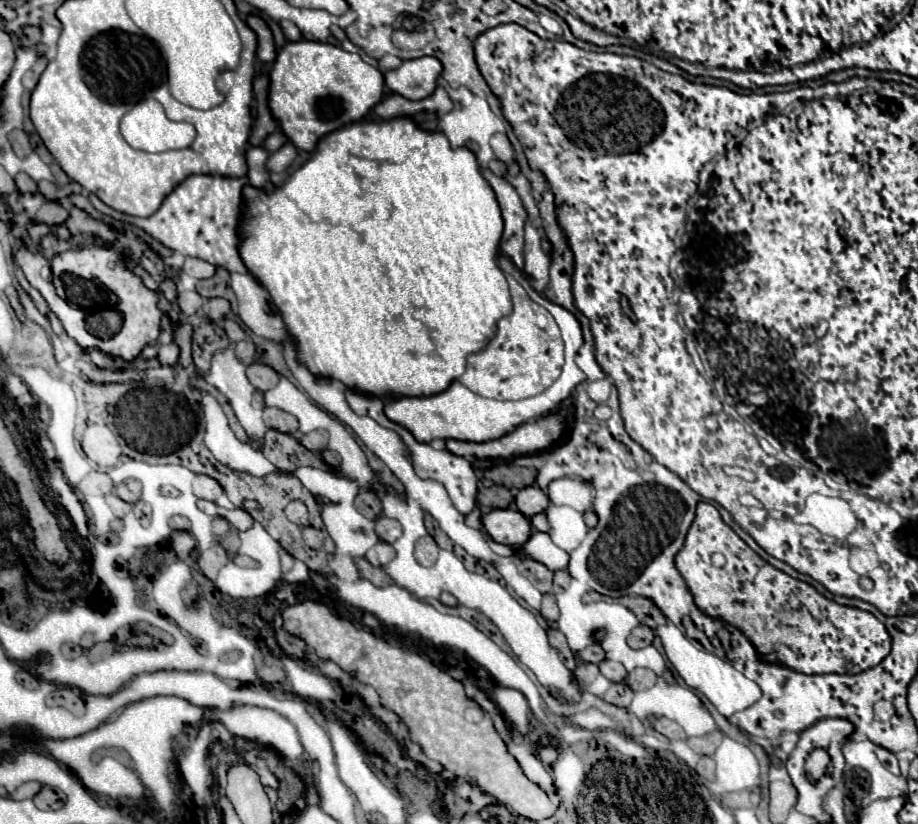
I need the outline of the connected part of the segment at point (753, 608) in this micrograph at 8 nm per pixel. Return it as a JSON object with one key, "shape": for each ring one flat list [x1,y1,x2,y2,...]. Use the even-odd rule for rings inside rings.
{"shape":[[710,502,696,504,694,522,690,524,684,546,678,550,674,562,694,598,694,604,706,616,722,618,726,624,738,628,768,664,780,664,802,674,856,674,880,664,890,654,890,634,874,614,836,604,824,598,814,586,794,580,764,562,730,526,724,524,720,512],[716,552,726,558,722,568,712,564,712,554]]}

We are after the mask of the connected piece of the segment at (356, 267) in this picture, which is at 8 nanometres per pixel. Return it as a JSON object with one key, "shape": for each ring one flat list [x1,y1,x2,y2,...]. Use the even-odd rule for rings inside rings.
{"shape":[[396,116,386,122,358,120,340,130,322,136,316,144,314,156,294,170,278,188,254,188,244,186,240,208,240,256,246,268,268,290,270,302,284,320,286,334,296,352,298,364,308,368,318,378,340,380,346,388,374,398,400,398,400,396,434,396,444,392,466,370,466,358,482,352,496,336,496,324,500,318,512,312,512,298,506,278,496,264,502,216,492,186,480,172,478,160,466,146,450,148,442,132,422,130,410,116]]}

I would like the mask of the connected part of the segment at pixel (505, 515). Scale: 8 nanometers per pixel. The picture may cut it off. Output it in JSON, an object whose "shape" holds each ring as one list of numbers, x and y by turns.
{"shape":[[506,508,482,514,482,526,494,542,506,546,520,546,532,534,530,520,524,518,520,512]]}

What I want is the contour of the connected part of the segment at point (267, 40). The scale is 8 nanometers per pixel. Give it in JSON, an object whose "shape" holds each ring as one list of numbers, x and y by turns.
{"shape":[[248,16,246,24,254,30,254,34,258,36,258,60,264,64,274,62,276,58,276,46,272,40,272,32,270,28,264,24,264,20,260,20,258,16]]}

